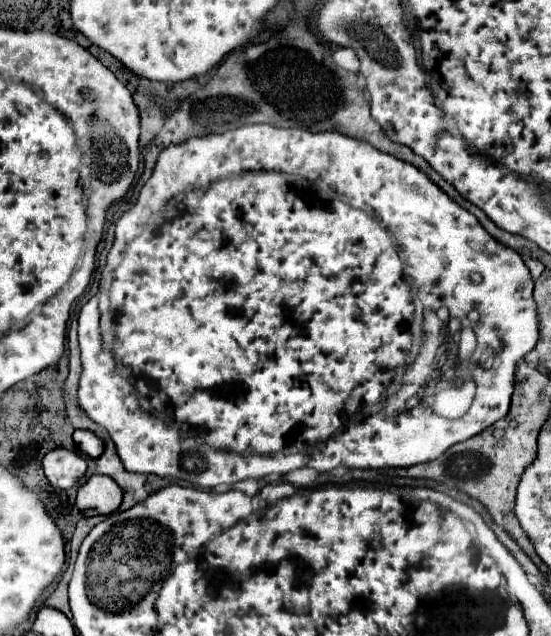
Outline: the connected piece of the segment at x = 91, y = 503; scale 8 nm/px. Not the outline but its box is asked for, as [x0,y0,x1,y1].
[76,475,122,517]

